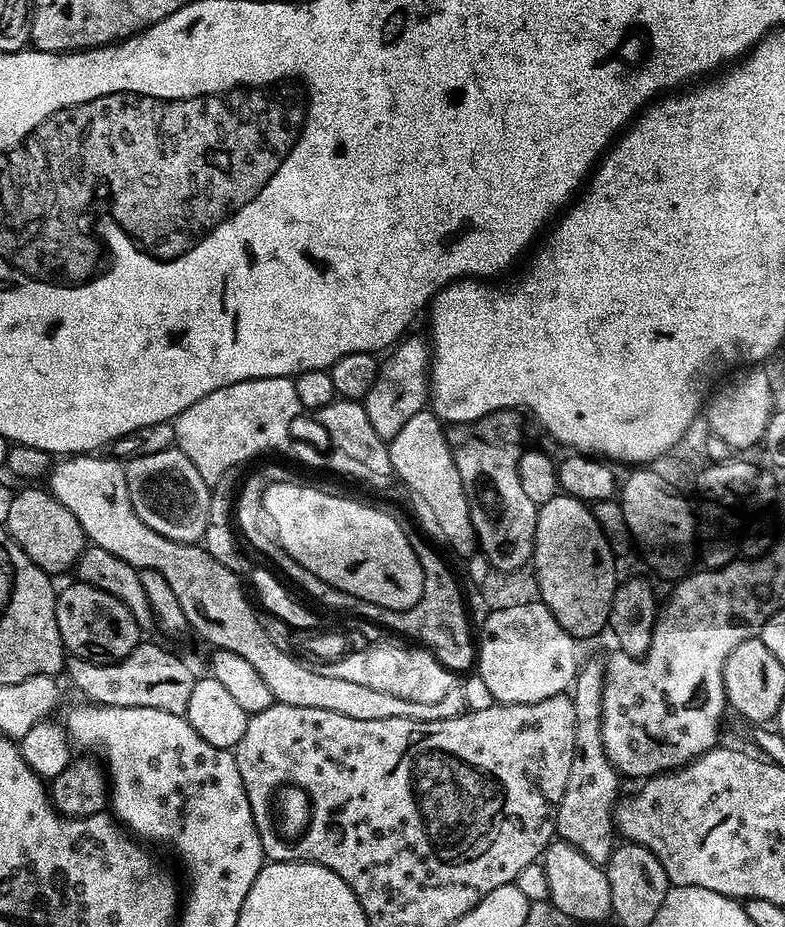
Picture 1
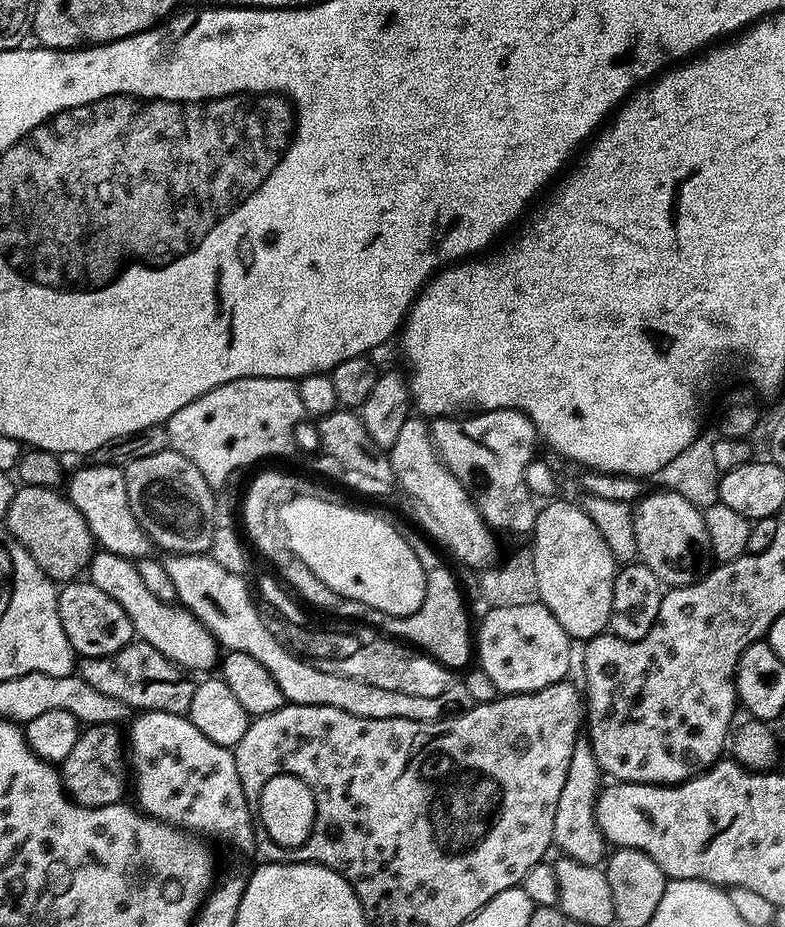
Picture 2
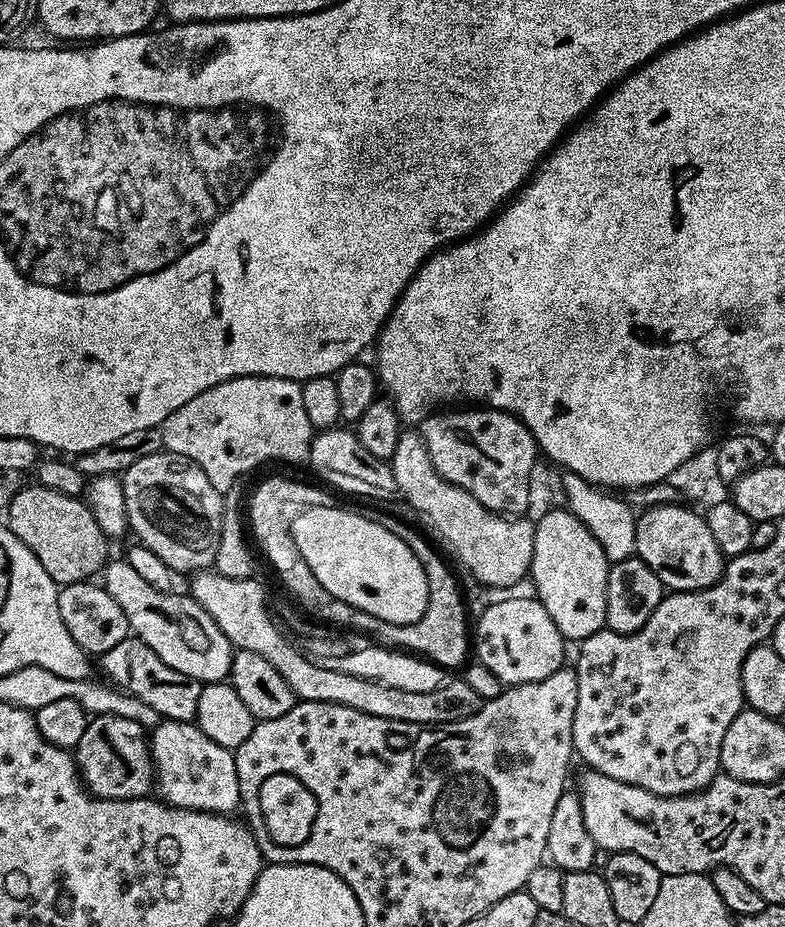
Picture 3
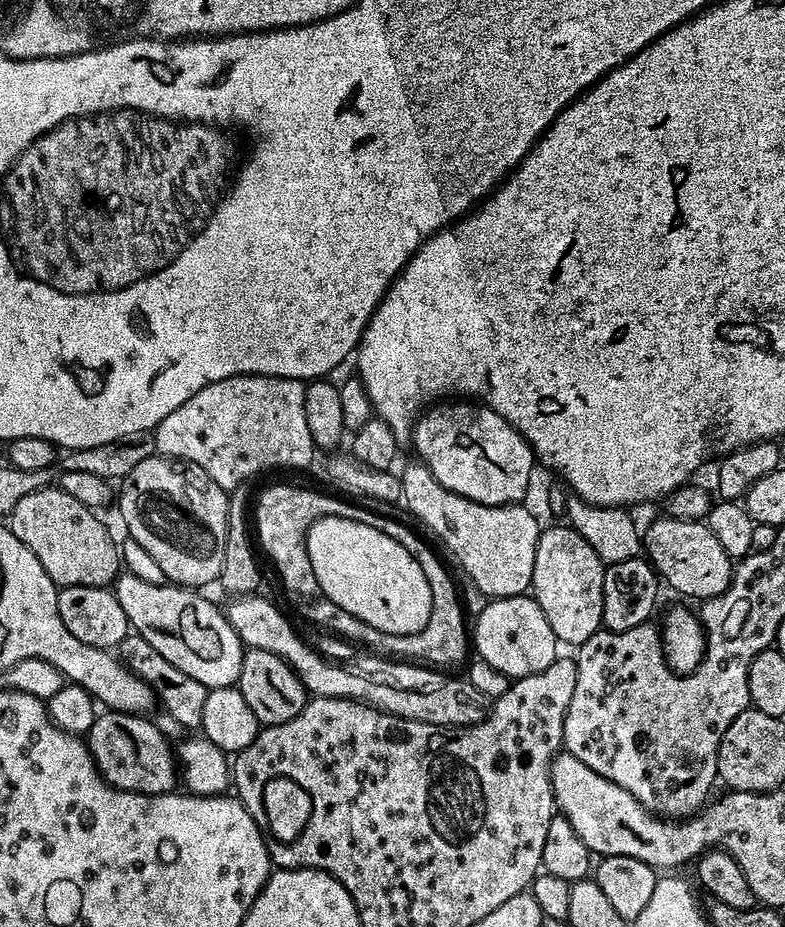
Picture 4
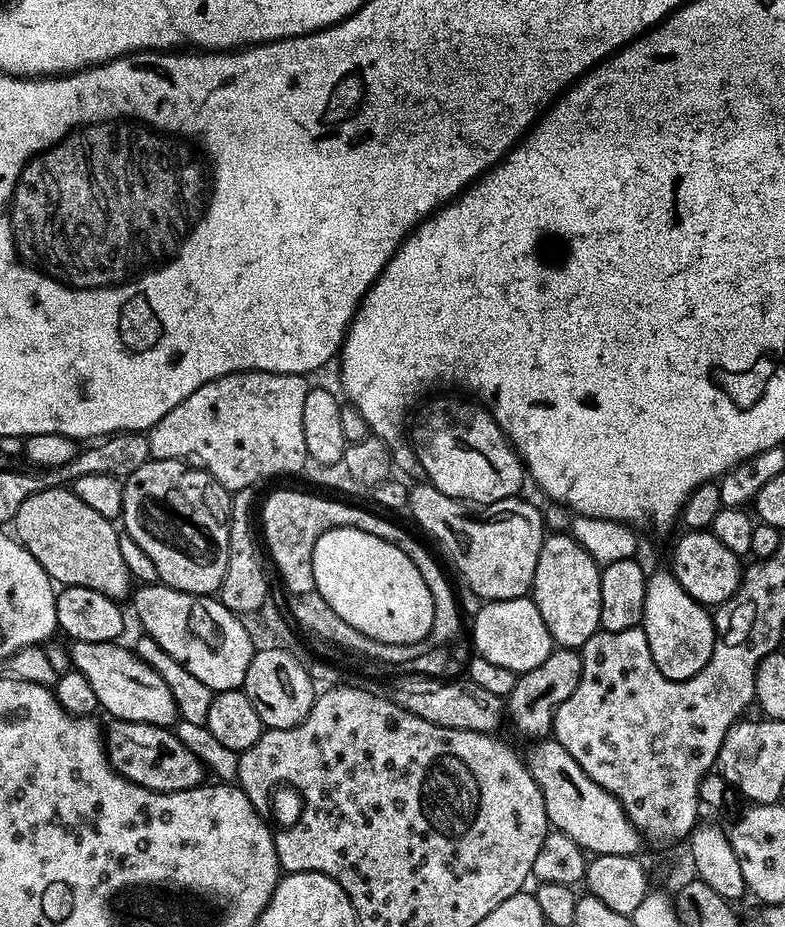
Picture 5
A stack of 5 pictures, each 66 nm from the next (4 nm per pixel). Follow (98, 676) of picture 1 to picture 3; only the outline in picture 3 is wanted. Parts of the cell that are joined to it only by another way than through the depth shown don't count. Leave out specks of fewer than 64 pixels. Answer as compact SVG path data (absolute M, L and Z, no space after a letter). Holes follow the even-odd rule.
M130 634L118 642L118 646L110 646L110 650L99 653L98 668L104 671L103 679L109 685L143 700L158 710L163 719L195 721L202 687L200 681L190 678L190 674L182 674L182 670L174 670L174 666L166 666L166 662L142 642L142 638Z

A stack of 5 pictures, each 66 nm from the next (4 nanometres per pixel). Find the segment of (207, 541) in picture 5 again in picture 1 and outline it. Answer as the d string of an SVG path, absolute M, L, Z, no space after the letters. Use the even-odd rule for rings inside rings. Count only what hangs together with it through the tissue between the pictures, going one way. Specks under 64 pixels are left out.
M173 446L158 454L134 456L127 461L124 473L130 502L138 518L142 518L150 530L158 530L158 534L183 544L203 541L210 518L212 493L209 484L202 482L202 474L194 470L194 462L190 462L186 454Z

